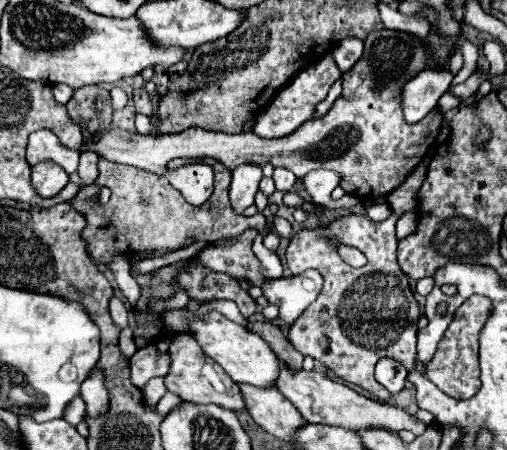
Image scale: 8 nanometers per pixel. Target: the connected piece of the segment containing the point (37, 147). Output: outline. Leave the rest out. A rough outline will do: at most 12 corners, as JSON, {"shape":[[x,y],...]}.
{"shape":[[53,131],[29,135],[27,163],[57,163],[77,171],[77,151],[63,147]]}

